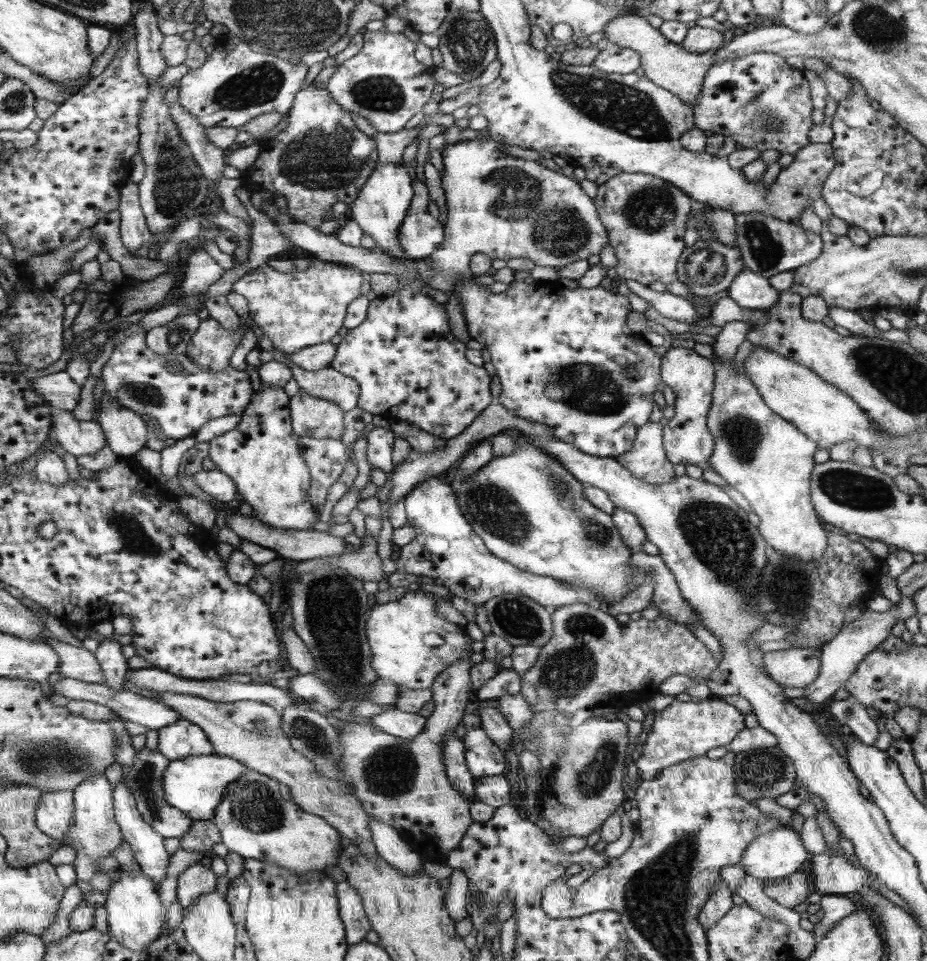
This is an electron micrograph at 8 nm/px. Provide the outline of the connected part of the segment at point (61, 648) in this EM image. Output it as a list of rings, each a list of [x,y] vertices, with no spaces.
[[[44,626],[42,642],[49,644],[59,658],[60,676],[64,678],[80,679],[82,682],[105,684],[107,675],[99,665],[95,654],[84,647],[76,647],[56,638]]]

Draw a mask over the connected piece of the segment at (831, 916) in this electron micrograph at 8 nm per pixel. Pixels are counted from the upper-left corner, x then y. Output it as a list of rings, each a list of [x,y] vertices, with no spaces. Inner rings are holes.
[[[823,895],[819,905],[824,910],[824,917],[812,929],[818,942],[840,919],[846,918],[857,908],[854,896]]]

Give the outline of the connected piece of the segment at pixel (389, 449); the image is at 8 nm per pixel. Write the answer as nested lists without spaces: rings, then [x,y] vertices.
[[[375,427],[366,435],[366,460],[371,468],[380,468],[387,475],[393,472],[395,433],[388,427]]]

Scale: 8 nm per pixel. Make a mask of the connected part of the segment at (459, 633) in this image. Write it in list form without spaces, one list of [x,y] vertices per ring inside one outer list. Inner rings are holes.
[[[405,590],[399,600],[388,602],[387,604],[373,604],[370,607],[370,614],[367,619],[366,634],[367,642],[372,650],[372,665],[378,673],[378,678],[394,682],[394,684],[410,688],[416,692],[424,689],[431,689],[432,682],[440,676],[447,666],[453,662],[460,661],[461,658],[468,657],[473,652],[470,650],[470,640],[468,634],[464,632],[466,628],[456,626],[455,623],[448,622],[439,614],[436,608],[436,597],[430,592]],[[427,634],[438,634],[444,639],[444,644],[440,646],[426,646],[424,637]]]

